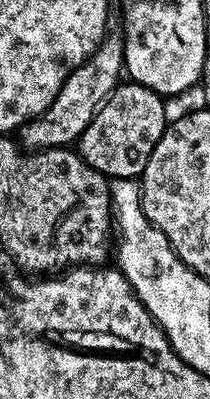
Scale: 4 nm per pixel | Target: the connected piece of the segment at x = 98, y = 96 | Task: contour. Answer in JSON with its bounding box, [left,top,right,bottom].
[18,34,124,152]

